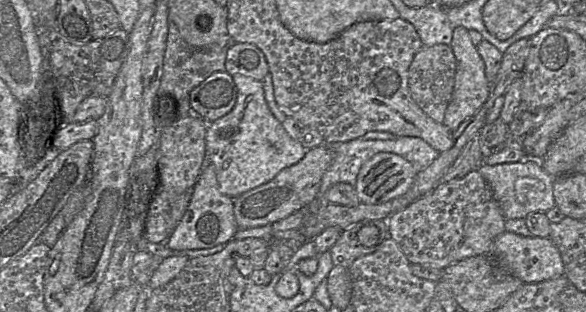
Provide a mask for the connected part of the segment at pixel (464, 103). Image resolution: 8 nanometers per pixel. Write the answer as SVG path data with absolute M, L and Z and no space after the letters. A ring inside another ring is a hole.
M458 26L453 30L450 48L456 58L457 69L453 93L445 110L443 125L453 132L465 119L475 115L486 101L489 95L489 83L485 76L485 64L466 28Z

